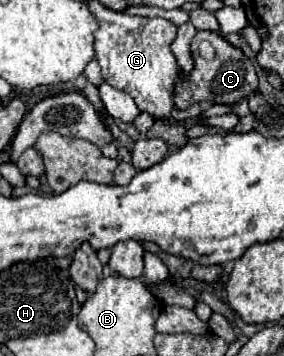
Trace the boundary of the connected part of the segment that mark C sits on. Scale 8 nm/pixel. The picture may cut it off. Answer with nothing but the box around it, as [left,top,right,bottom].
[173,32,257,110]

